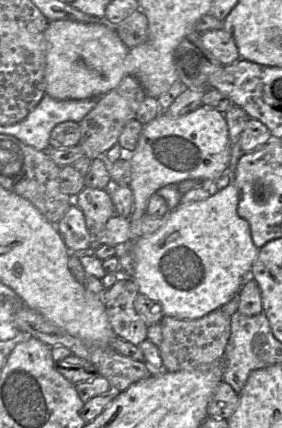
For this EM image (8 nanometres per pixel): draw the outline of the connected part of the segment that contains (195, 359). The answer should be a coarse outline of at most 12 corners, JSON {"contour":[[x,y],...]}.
{"contour":[[163,316],[163,370],[208,370],[222,362],[231,317]]}

